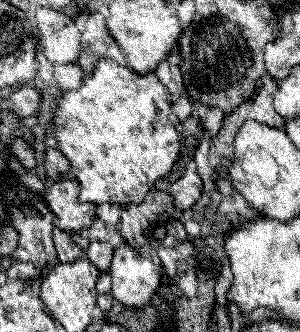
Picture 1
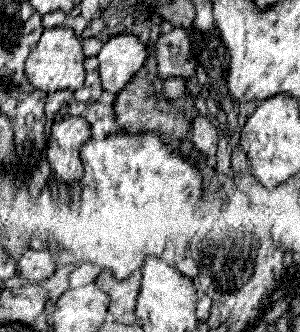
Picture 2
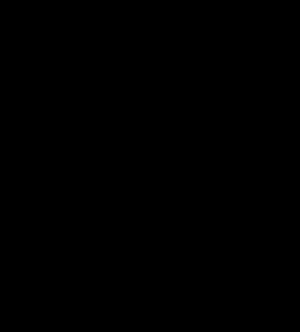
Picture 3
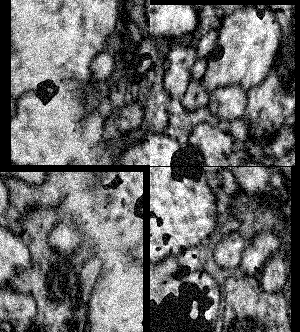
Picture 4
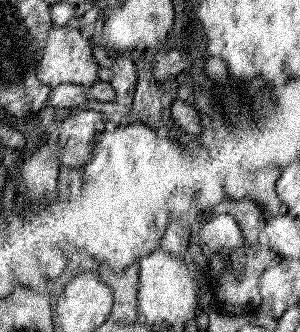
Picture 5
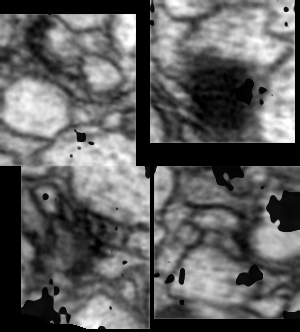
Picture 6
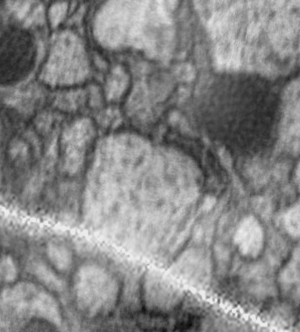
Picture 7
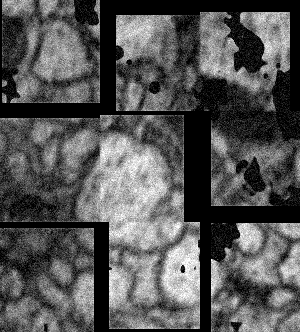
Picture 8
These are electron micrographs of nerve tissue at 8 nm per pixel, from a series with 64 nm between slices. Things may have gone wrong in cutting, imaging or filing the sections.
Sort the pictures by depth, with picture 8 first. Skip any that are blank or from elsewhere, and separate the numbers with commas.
8, 7, 6, 5, 4, 2, 1

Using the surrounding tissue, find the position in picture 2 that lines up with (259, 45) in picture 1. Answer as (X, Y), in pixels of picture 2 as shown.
(270, 256)

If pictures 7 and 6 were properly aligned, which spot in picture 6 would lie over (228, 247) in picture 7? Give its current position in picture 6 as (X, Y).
(84, 84)

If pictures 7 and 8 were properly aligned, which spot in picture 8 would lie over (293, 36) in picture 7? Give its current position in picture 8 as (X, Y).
(274, 54)

